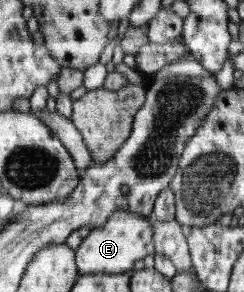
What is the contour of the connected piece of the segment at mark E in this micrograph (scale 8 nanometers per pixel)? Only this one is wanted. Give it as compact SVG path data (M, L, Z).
M123 210L112 214L107 223L91 230L75 249L79 274L122 274L130 271L136 260L144 259L148 254L155 254L155 233L152 224L153 219L144 219Z

